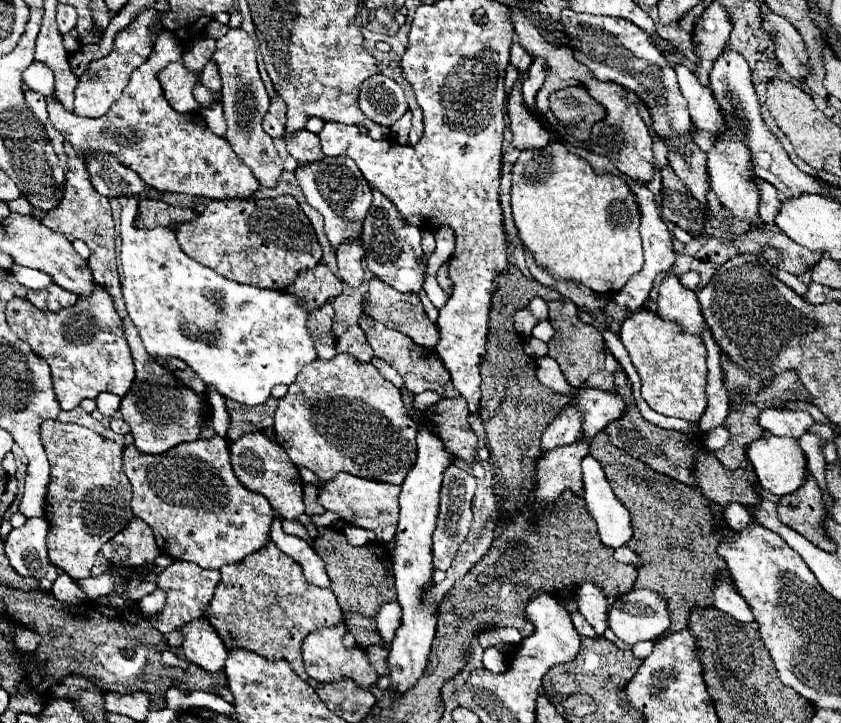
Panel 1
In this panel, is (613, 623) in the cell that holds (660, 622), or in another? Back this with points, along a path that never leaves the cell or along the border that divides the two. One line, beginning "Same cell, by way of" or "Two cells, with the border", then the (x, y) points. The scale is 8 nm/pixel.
Same cell, by way of (637, 620)

